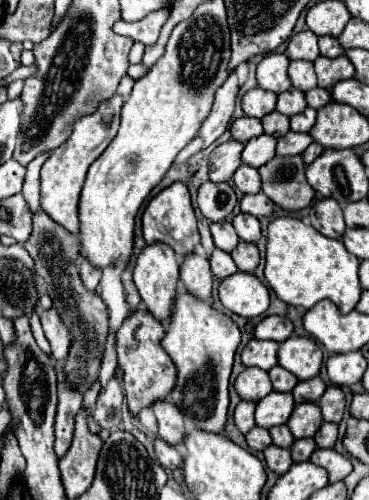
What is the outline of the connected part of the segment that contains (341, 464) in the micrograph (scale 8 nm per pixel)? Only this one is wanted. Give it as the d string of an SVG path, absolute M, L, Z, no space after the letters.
M315 449L311 455L311 463L323 467L329 473L329 483L343 481L351 471L351 461L339 455L335 449Z

